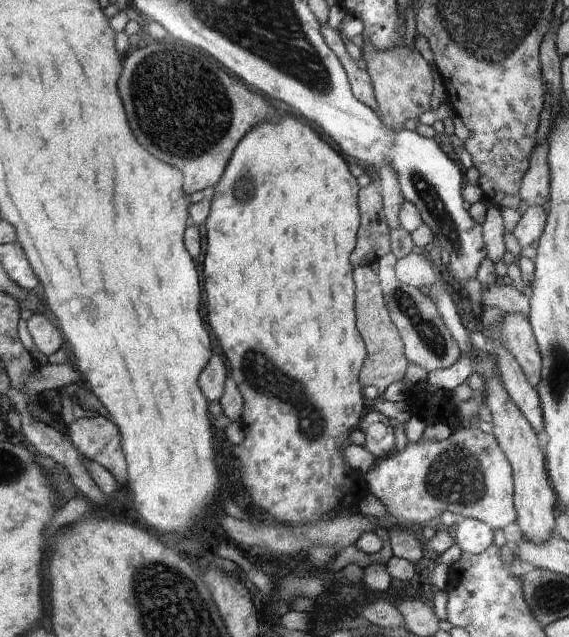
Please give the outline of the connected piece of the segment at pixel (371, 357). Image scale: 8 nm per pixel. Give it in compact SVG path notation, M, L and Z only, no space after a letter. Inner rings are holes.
M357 266L353 269L352 277L356 285L355 313L357 313L357 329L365 341L367 357L360 369L360 382L363 387L375 385L378 393L383 395L388 385L401 382L405 377L409 362L404 354L404 343L396 330L395 324L391 321L387 309L379 276L373 272L371 266Z

